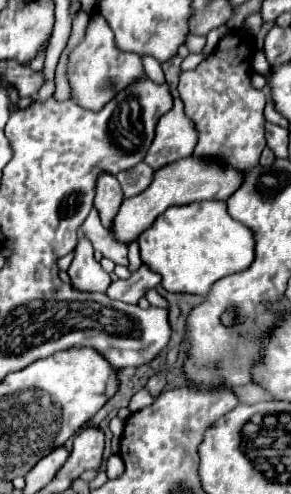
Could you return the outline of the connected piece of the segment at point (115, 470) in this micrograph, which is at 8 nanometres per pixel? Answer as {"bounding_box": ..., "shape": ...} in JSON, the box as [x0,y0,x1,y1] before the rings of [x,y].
{"bounding_box":[106,454,124,478],"shape":[[[112,454],[108,458],[108,462],[106,462],[106,474],[108,474],[108,478],[118,478],[122,472],[124,472],[122,458],[118,454]]]}

